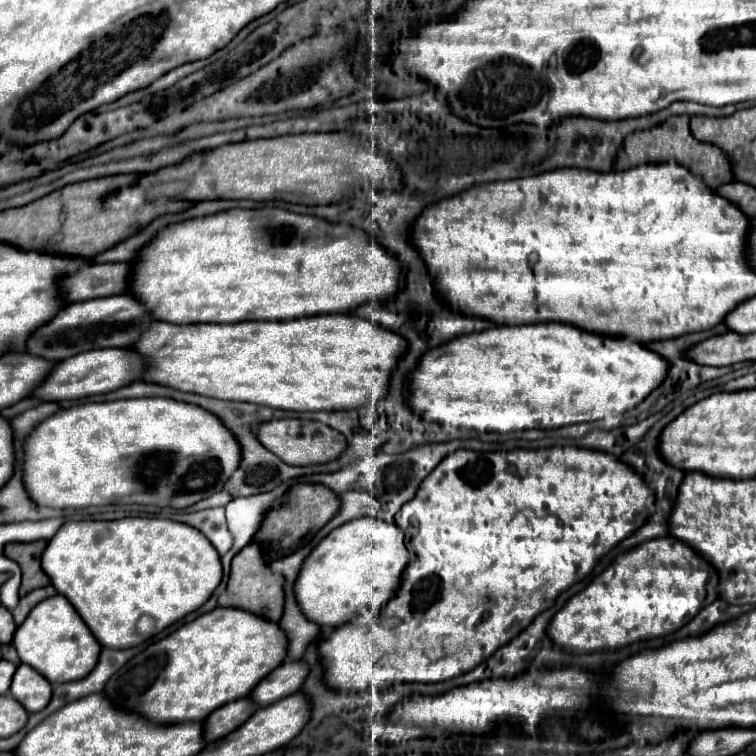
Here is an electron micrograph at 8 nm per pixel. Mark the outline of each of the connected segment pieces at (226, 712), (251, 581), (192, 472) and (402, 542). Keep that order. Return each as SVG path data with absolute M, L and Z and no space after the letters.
M250 697L232 701L232 703L216 709L204 721L204 739L210 743L220 737L226 737L226 733L232 733L234 729L238 729L238 725L242 725L252 713L256 713L256 709L258 709L258 705Z
M250 543L232 559L232 571L226 591L230 595L218 597L220 607L238 607L254 615L266 617L268 621L280 621L284 613L284 577L270 571L264 559L264 551L258 543Z
M146 397L146 399L122 399L122 401L106 401L106 403L82 403L76 407L60 409L54 415L42 419L32 433L24 441L24 467L22 467L22 481L28 497L42 507L52 507L52 509L84 509L84 507L98 507L98 505L158 505L158 507L176 507L184 509L194 505L200 499L210 497L218 489L222 489L224 481L230 479L234 469L238 469L238 443L226 429L222 429L222 423L212 413L206 413L206 409L180 403L174 399L164 399L164 397Z
M360 517L334 529L304 561L294 585L298 603L310 621L322 627L340 627L364 609L378 615L394 597L404 569L414 553L406 545L406 535L394 523Z

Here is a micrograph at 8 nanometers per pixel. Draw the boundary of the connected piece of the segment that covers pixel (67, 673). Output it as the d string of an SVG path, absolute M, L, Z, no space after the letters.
M62 595L40 601L16 629L12 645L16 647L20 661L38 669L38 673L42 673L50 683L68 683L86 677L90 669L94 669L102 649L70 601Z

